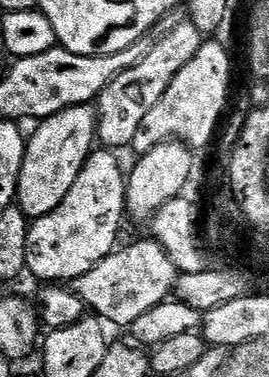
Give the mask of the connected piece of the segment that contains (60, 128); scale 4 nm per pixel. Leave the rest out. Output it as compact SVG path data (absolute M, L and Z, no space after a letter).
M92 105L68 106L63 112L44 119L32 135L28 135L23 156L23 168L19 172L16 205L31 220L55 212L63 204L63 196L71 192L71 184L85 167L85 161L95 149L97 116Z

